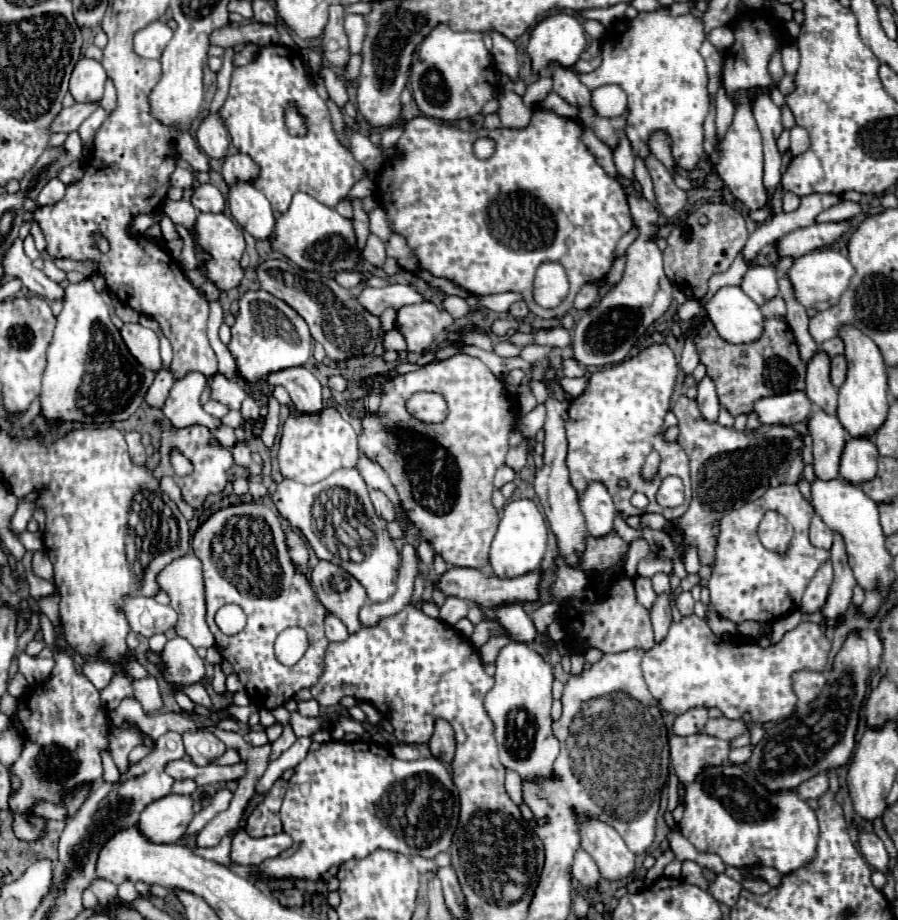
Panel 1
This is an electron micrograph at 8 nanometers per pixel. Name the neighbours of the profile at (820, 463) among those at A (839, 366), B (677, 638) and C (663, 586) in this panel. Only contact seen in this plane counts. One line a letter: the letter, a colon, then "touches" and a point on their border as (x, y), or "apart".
A: apart
B: apart
C: apart

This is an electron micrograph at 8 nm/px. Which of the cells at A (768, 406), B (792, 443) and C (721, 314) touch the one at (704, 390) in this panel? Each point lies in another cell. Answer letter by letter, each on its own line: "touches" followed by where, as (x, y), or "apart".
A: apart
B: touches (701, 412)
C: apart

